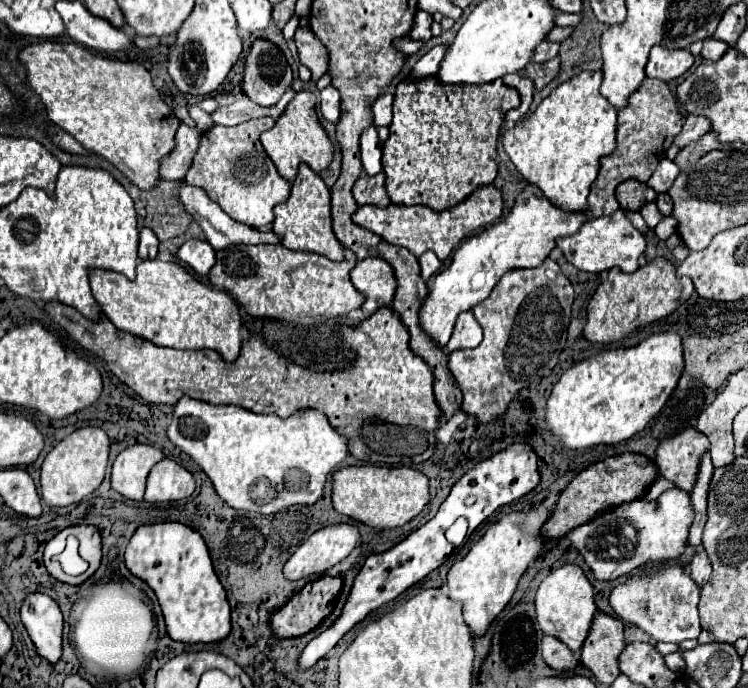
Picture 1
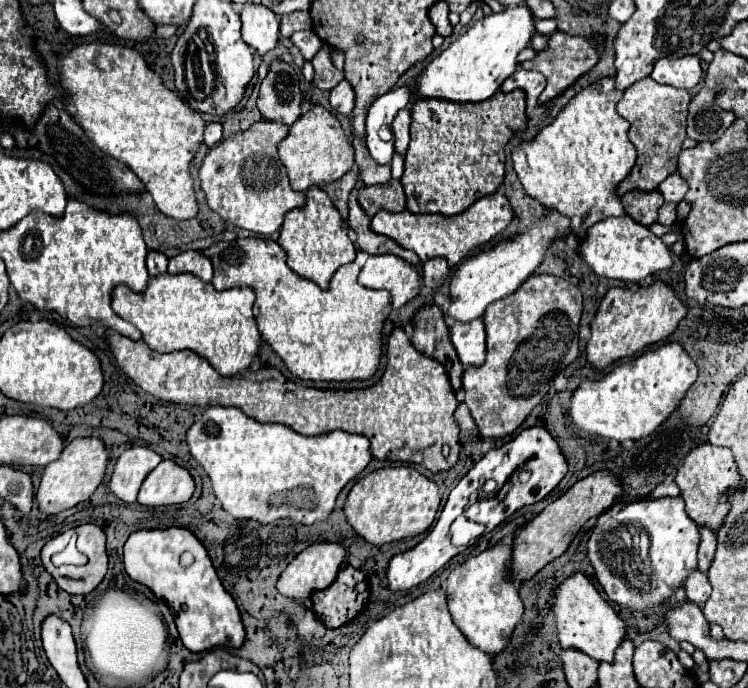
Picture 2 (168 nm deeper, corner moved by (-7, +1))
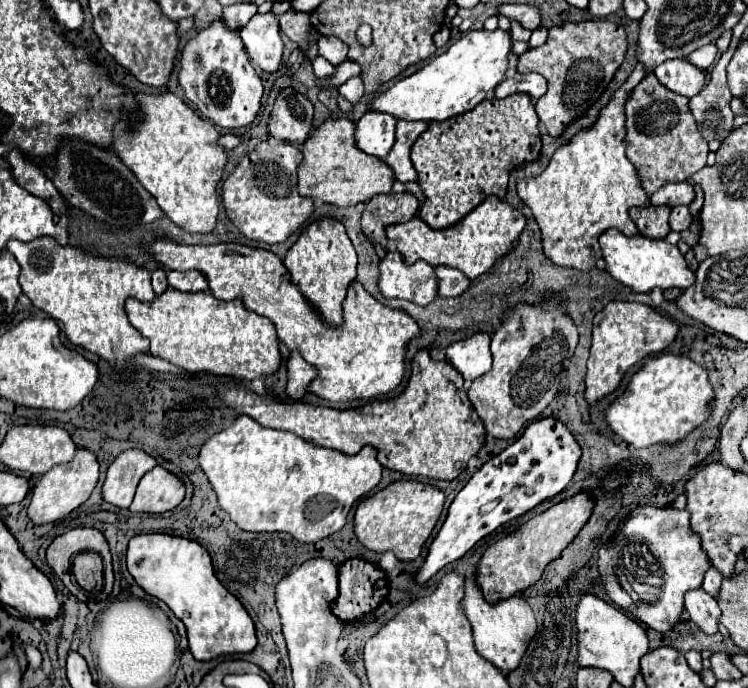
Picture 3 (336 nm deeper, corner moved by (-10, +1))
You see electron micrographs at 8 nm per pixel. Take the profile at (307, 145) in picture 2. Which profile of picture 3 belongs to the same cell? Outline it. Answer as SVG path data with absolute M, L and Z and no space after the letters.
M326 119L300 145L302 161L298 165L298 193L302 197L318 197L338 207L368 201L378 193L392 193L394 171L374 155L356 147L354 123L350 119Z

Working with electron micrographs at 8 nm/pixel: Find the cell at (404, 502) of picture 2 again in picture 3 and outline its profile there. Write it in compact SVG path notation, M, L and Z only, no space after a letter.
M402 479L390 483L386 489L366 497L354 515L354 533L358 541L376 553L392 551L402 561L412 561L420 555L424 541L430 537L436 527L444 507L444 493L438 487Z

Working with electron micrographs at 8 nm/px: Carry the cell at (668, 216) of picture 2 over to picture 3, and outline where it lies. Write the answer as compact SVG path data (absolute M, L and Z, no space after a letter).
M672 207L672 213L670 213L670 227L672 227L672 231L688 229L690 221L692 221L692 215L690 215L688 207Z

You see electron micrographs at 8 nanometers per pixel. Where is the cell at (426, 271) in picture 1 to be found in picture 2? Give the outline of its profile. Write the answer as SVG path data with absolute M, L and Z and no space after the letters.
M435 257L435 259L429 259L427 263L423 263L423 285L427 289L437 291L445 283L447 275L449 275L447 259Z

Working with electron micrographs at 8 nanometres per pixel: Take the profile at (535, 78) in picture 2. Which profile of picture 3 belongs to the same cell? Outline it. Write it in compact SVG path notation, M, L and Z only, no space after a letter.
M516 73L510 79L510 87L506 87L506 81L502 81L494 95L502 99L512 93L528 93L532 99L540 99L546 93L546 79L538 73Z

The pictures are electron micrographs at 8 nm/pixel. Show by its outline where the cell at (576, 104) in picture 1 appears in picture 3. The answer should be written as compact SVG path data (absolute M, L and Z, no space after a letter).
M636 65L626 83L614 91L610 103L600 111L594 125L578 131L568 143L560 145L548 167L530 179L518 179L518 195L532 209L540 229L544 253L552 263L590 271L602 259L598 237L606 229L620 229L624 235L636 235L636 225L628 217L630 207L650 205L638 171L626 157L624 103L628 93L644 77L642 65Z

